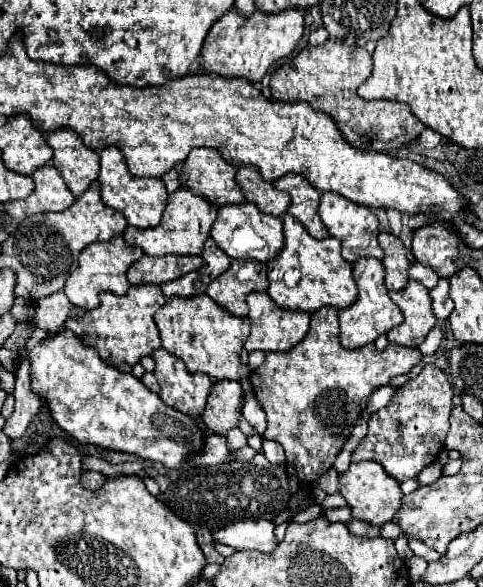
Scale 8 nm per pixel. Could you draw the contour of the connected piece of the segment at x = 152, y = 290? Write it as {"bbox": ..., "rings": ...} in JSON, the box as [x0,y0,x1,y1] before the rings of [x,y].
{"bbox":[66,285,166,365],"rings":[[[132,285],[126,295],[104,291],[100,295],[100,307],[86,311],[82,319],[68,319],[66,329],[72,329],[84,345],[94,347],[106,365],[136,365],[140,357],[150,355],[154,349],[160,347],[154,313],[164,303],[166,297],[162,295],[162,289],[158,285]]]}

